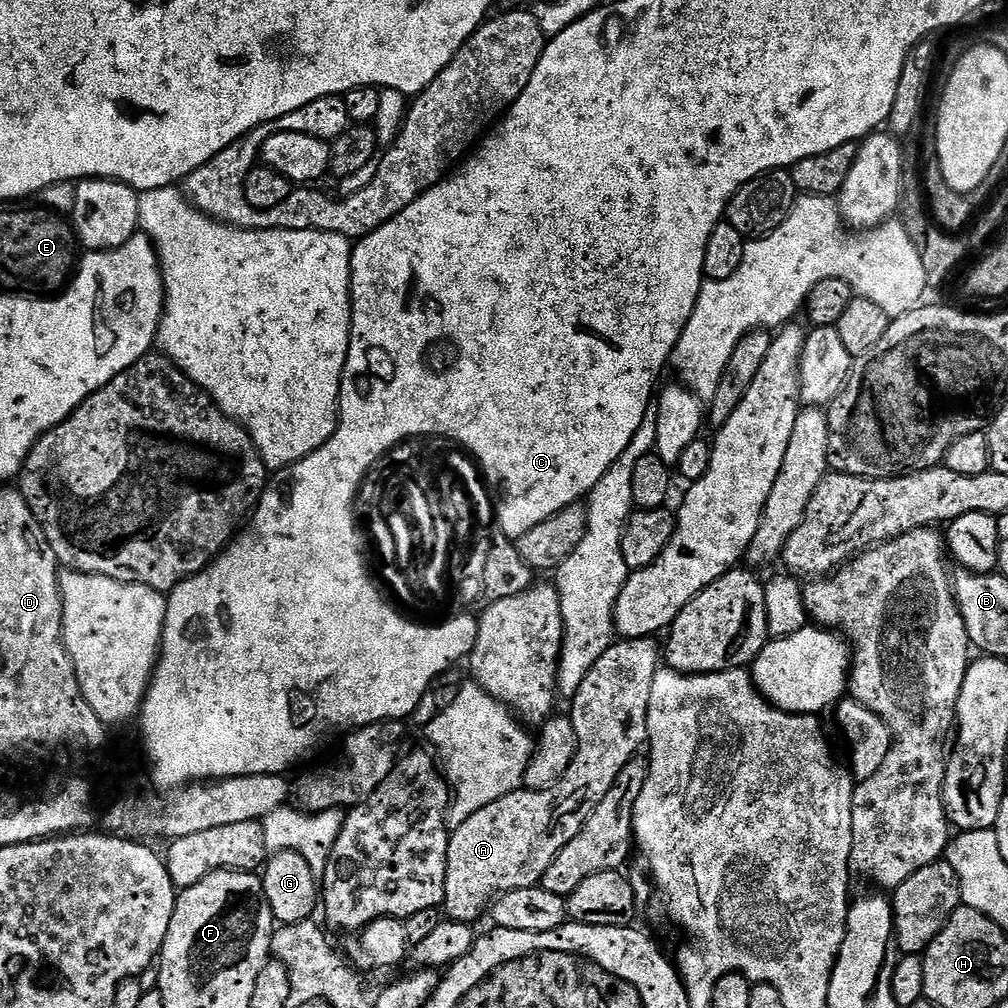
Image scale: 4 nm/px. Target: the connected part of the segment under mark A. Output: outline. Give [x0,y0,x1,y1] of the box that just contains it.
[442,638,662,925]

